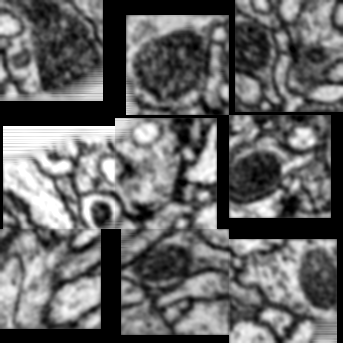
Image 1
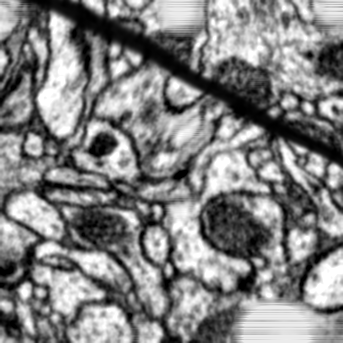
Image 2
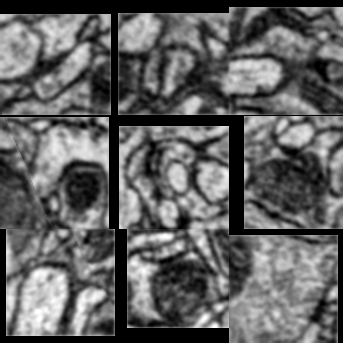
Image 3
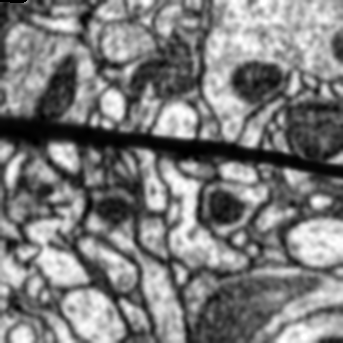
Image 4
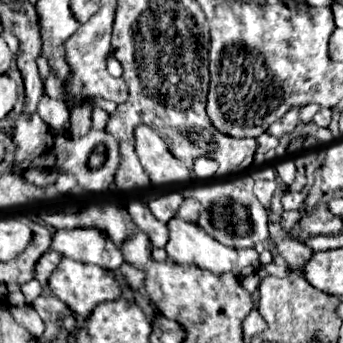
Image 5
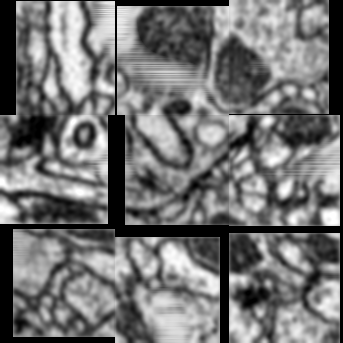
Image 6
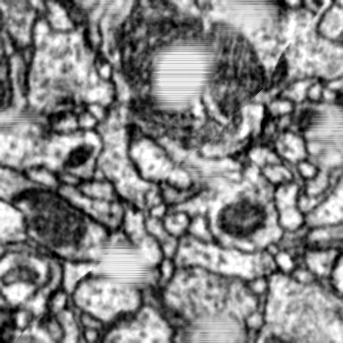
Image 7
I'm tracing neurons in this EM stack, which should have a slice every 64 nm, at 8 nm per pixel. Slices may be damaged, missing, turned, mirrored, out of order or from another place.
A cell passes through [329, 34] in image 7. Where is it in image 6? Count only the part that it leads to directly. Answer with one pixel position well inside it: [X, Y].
[311, 20]

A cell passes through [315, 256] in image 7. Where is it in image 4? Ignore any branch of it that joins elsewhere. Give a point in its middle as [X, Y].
[227, 207]

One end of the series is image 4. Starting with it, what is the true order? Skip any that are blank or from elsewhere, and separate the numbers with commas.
4, 3, 2, 1, 6, 5, 7

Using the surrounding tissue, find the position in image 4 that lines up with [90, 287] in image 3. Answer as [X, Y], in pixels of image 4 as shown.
[311, 200]

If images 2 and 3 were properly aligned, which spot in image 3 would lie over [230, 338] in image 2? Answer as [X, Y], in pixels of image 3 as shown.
[6, 203]

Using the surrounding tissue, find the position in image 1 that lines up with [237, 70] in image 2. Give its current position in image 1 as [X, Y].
[160, 55]

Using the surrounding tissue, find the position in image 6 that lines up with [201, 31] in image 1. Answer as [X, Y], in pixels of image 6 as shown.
[273, 75]

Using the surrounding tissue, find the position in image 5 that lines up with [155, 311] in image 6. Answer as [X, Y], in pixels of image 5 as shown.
[166, 285]

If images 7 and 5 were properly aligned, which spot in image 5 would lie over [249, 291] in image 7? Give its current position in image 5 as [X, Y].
[237, 289]

